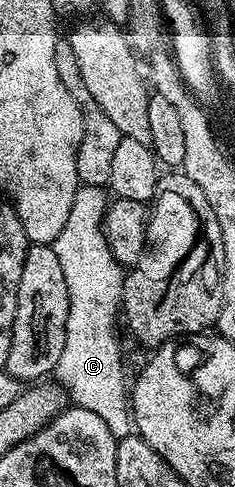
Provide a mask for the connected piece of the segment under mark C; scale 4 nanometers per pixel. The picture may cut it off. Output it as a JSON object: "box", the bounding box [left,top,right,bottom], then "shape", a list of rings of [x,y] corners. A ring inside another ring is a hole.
{"box":[53,184,133,441],"shape":[[[88,184],[79,187],[69,219],[53,245],[69,294],[65,350],[61,350],[53,376],[63,385],[74,407],[93,410],[93,414],[109,426],[116,441],[121,441],[133,432],[129,384],[123,381],[125,364],[121,359],[121,340],[115,337],[115,319],[120,319],[123,303],[125,268],[113,258],[103,233],[103,216],[108,203],[109,196],[103,188]]]}

